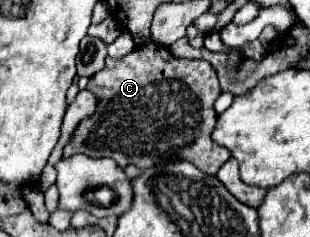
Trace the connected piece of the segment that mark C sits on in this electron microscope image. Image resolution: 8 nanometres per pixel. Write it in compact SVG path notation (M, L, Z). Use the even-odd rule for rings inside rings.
M156 42L142 44L134 52L124 56L122 60L114 60L108 56L106 68L102 68L98 74L90 78L88 90L100 98L98 110L92 118L80 122L72 140L64 148L64 158L72 154L84 154L90 158L112 158L122 168L128 164L134 164L136 158L152 158L152 164L146 164L146 166L160 166L160 164L168 164L176 160L188 160L190 164L194 164L196 168L200 168L202 172L210 176L216 176L220 166L230 158L230 152L224 146L214 144L210 138L218 118L214 110L214 102L222 94L222 90L216 78L216 70L204 60L176 60L168 48ZM146 124L148 126L152 124L152 134L146 134L142 130Z

